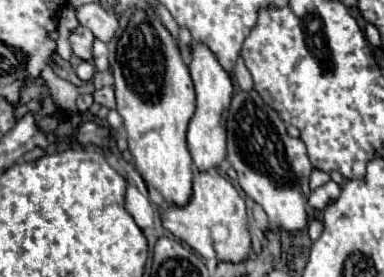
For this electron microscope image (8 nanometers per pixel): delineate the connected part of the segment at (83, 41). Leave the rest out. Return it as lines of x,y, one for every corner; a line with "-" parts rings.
77,26
71,34
69,34
69,44
75,56
79,56
81,60
93,60
91,54
91,44
93,44
93,34
91,30
87,30
85,26

